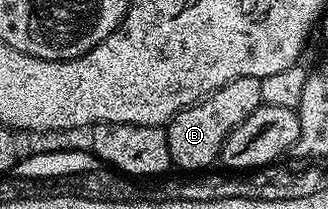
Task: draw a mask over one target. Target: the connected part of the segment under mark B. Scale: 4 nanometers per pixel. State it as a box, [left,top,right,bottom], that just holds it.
[166,78,264,173]

